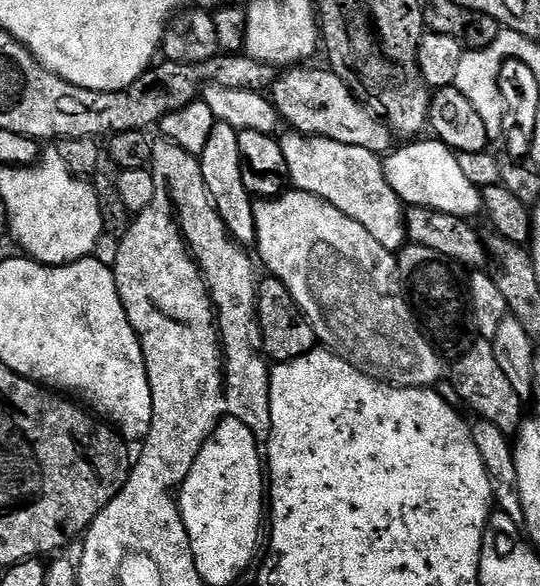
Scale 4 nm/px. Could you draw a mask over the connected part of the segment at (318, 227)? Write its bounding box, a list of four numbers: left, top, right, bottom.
[255,189,445,389]

